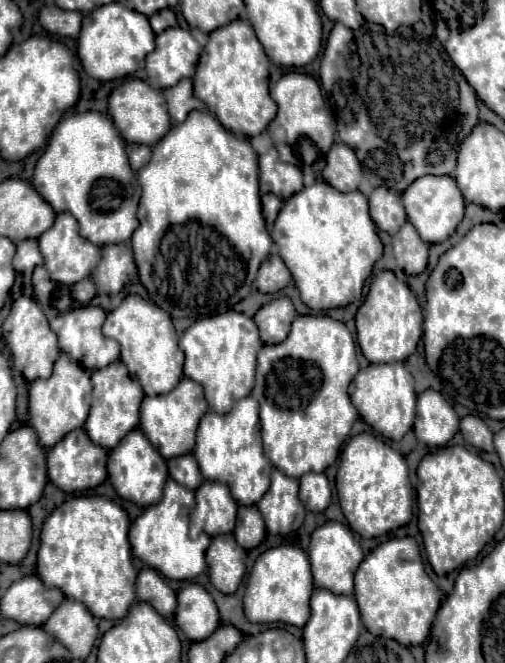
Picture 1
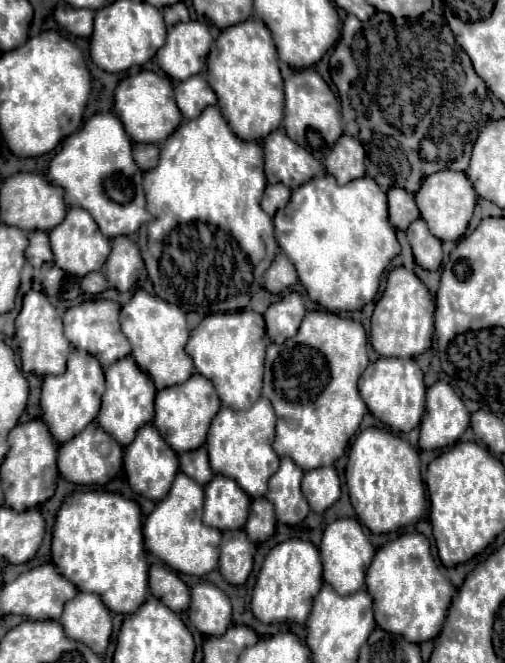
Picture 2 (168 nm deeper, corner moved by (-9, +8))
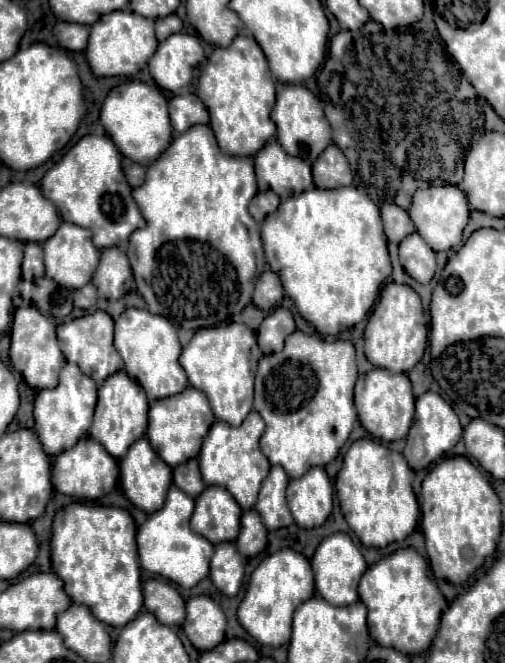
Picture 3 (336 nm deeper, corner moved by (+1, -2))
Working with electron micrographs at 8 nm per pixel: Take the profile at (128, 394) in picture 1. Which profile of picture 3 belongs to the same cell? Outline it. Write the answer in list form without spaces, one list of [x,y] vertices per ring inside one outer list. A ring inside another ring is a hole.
[[[116,371],[98,387],[98,403],[94,411],[94,421],[90,427],[92,439],[104,445],[104,449],[120,459],[126,455],[128,447],[144,435],[148,425],[148,401],[144,389],[126,375],[126,371]]]

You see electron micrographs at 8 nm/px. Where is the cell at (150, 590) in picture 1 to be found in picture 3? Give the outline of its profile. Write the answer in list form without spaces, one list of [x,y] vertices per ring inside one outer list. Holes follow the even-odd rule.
[[[148,579],[142,587],[144,607],[152,611],[164,625],[180,625],[184,621],[184,599],[164,579]]]

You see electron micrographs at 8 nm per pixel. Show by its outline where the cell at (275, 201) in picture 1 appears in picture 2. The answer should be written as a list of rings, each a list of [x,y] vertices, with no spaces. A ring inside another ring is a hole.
[[[268,185],[264,195],[262,195],[262,209],[268,215],[274,215],[278,209],[282,209],[290,199],[290,189],[286,185]]]

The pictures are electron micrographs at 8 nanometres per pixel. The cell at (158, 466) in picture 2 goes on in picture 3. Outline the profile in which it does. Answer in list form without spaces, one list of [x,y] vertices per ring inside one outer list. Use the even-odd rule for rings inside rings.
[[[146,437],[132,443],[128,453],[120,459],[120,485],[126,497],[146,513],[154,513],[164,505],[164,495],[172,485],[172,469],[156,455],[156,451],[152,451]]]

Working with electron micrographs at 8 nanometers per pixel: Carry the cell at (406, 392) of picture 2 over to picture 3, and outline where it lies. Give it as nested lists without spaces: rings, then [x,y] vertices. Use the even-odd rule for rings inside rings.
[[[372,369],[358,377],[354,389],[354,405],[358,419],[368,433],[382,441],[396,441],[408,435],[414,419],[416,398],[412,395],[412,385],[408,375],[392,373],[388,369]]]

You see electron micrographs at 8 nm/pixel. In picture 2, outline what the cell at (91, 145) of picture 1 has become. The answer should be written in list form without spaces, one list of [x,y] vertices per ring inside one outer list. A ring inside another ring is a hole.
[[[96,113],[76,133],[64,139],[62,149],[50,161],[46,177],[66,191],[66,205],[86,209],[98,223],[102,235],[112,239],[132,235],[142,223],[154,219],[146,211],[142,177],[132,177],[138,171],[132,159],[132,143],[118,117]]]

